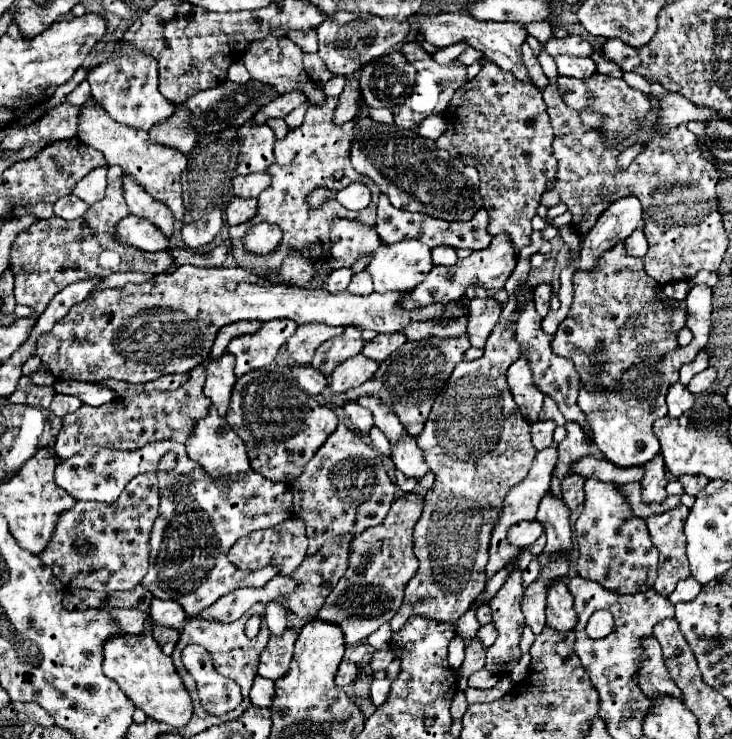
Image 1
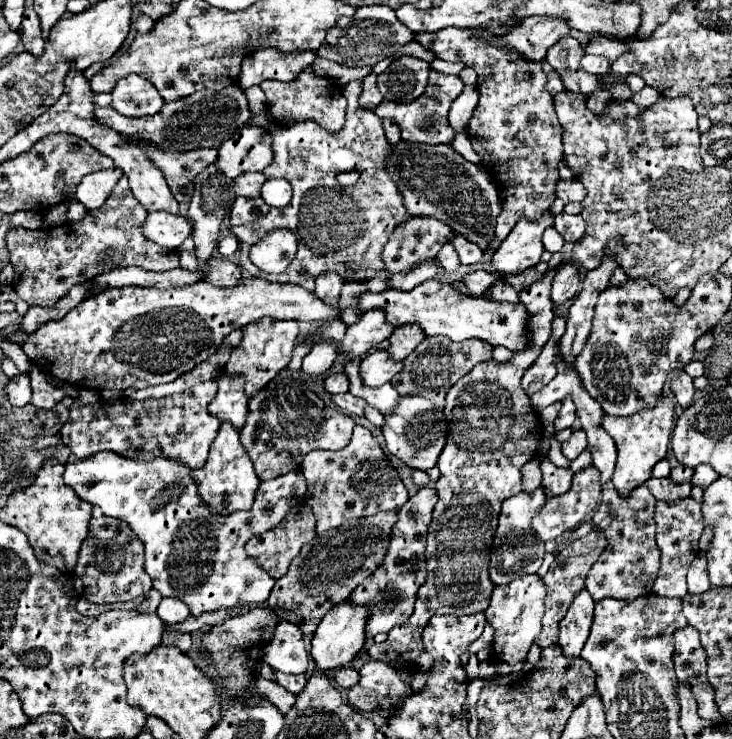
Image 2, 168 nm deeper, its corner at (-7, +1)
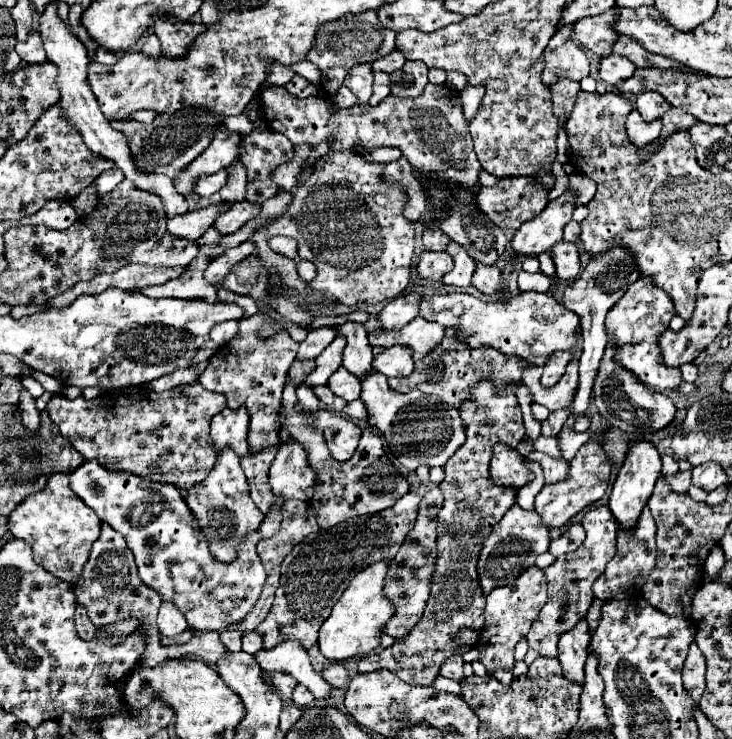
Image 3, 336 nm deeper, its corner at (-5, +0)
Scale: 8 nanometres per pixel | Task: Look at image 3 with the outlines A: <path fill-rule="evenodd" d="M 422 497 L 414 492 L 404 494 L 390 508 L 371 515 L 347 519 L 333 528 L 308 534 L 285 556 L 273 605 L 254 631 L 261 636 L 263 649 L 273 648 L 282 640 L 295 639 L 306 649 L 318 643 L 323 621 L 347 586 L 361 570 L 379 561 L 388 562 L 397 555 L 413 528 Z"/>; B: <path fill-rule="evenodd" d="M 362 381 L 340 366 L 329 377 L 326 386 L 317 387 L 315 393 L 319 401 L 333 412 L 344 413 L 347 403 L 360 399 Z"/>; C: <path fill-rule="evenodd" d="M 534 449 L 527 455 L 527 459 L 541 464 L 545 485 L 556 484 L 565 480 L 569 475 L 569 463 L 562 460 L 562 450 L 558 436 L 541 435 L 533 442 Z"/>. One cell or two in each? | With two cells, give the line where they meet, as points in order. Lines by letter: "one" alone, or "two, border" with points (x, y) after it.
A: one
B: two, border (327, 385), (331, 391), (348, 402)
C: two, border (534, 450), (548, 454), (561, 458)

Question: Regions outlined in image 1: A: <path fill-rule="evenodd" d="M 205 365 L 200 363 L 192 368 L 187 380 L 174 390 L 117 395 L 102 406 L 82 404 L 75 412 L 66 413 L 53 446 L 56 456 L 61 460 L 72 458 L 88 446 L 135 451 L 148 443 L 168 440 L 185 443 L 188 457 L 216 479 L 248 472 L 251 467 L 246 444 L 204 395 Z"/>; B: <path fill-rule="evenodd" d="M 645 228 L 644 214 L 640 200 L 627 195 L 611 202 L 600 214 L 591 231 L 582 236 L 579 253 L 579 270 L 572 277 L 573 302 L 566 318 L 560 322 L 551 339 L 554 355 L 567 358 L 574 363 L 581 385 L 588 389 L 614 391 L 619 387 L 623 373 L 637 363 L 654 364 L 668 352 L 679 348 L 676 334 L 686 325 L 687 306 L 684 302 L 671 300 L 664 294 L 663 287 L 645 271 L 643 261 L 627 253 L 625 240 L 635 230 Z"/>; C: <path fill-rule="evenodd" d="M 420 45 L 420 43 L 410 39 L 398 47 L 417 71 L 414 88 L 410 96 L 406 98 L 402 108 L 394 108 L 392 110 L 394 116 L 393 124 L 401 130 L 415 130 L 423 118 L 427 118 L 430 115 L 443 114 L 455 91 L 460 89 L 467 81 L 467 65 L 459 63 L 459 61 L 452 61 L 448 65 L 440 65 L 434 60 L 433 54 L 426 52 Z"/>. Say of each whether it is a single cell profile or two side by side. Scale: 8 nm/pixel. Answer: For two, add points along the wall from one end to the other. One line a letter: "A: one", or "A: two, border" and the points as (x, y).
A: two, border (211, 403), (207, 408), (206, 414), (194, 422), (185, 442)
B: two, border (624, 241), (621, 240), (605, 250), (596, 259), (596, 263), (592, 268), (580, 269)
C: one

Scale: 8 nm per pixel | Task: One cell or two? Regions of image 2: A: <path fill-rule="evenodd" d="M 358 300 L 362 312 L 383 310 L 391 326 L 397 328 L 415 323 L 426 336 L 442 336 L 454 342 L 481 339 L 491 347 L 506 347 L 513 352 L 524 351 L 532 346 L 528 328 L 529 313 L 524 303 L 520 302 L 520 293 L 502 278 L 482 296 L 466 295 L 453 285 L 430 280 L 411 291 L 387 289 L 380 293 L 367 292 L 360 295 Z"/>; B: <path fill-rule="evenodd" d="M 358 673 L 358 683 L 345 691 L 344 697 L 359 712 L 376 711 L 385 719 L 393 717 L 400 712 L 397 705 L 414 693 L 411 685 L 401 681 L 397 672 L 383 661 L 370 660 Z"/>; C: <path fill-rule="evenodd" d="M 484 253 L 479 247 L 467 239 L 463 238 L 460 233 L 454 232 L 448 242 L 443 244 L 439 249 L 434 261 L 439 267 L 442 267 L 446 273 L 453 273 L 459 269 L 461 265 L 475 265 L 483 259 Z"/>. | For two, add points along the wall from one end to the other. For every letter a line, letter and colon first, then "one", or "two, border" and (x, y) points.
A: two, border (482, 295), (491, 299), (519, 302)
B: one
C: two, border (448, 242), (457, 251), (459, 261), (462, 264)

